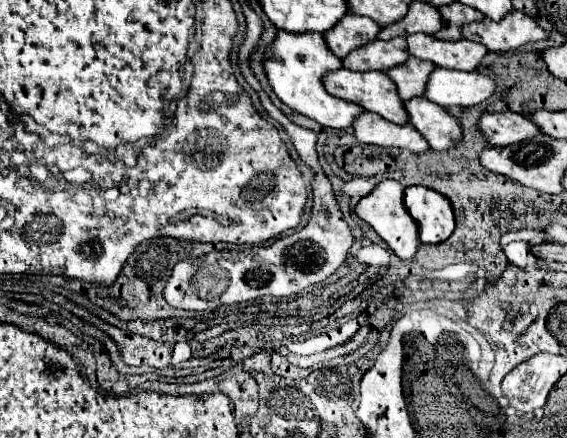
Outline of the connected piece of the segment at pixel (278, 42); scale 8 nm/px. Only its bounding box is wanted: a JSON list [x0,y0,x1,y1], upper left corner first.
[264,31,362,129]

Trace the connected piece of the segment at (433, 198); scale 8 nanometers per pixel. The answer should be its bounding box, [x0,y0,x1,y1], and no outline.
[404,187,454,245]

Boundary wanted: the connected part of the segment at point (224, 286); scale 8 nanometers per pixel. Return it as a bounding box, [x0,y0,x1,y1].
[164,89,354,311]

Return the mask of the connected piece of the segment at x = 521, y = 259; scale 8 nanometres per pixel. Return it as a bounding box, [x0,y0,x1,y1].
[502,241,530,267]

